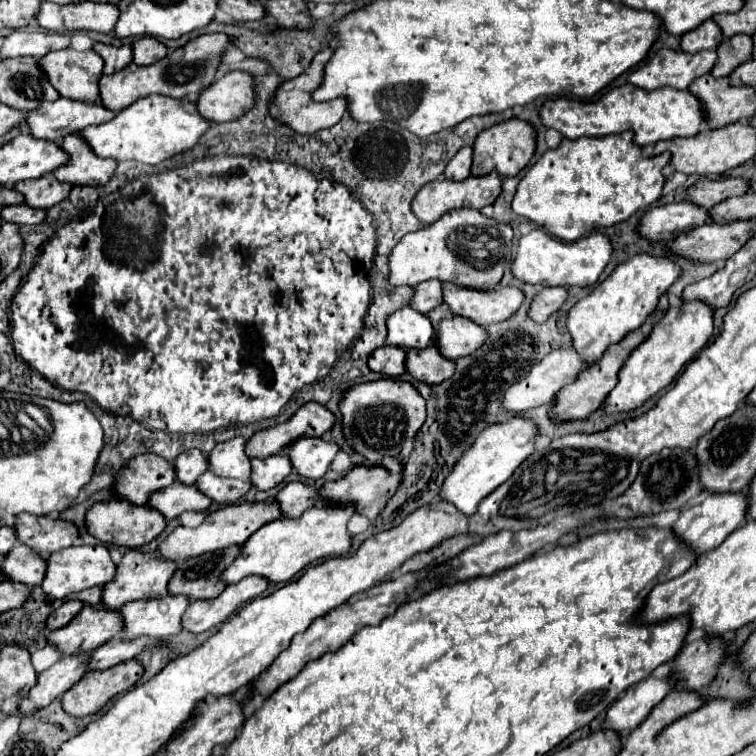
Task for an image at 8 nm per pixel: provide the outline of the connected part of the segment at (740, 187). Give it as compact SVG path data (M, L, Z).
M699 179L695 185L687 189L687 201L709 209L713 207L713 203L721 203L729 197L743 195L747 191L749 191L749 181L745 179L723 179L723 181Z

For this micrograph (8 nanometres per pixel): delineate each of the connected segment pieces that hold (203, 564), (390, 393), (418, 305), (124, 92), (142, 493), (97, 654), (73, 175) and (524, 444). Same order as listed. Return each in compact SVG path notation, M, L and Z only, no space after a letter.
M227 547L221 551L213 551L209 555L199 555L189 561L181 561L177 565L177 571L169 579L169 593L171 595L183 595L187 599L213 599L217 597L225 587L217 583L217 575L233 563L237 557L237 551L241 547Z
M377 379L371 383L353 385L339 403L345 441L351 449L363 455L371 465L377 465L383 455L399 455L407 439L415 439L425 421L425 399L411 383L395 379Z
M435 279L429 281L429 283L417 285L409 307L423 313L423 315L427 315L431 309L441 305L441 287L443 287L443 283L437 283Z
M221 33L201 35L193 41L189 41L185 47L167 53L163 59L159 59L157 63L153 63L149 67L137 67L135 63L131 63L113 75L101 77L101 81L99 81L101 103L109 111L121 111L121 107L127 107L129 103L133 103L133 99L141 99L141 95L157 93L157 95L167 95L173 99L185 99L185 97L197 95L209 83L215 81L217 67L221 63L219 57L227 45L229 45L227 35L221 35Z
M143 453L127 461L115 475L113 491L135 505L145 505L149 495L173 483L173 463L153 453Z
M109 639L109 643L97 647L97 651L91 653L87 661L87 671L105 671L109 667L115 667L123 661L129 661L145 647L145 643L153 643L153 639L135 639L133 643L127 643L125 639Z
M77 135L65 137L63 151L69 155L69 163L53 171L55 179L59 179L61 183L89 187L105 185L117 167L117 163L109 163L109 159L97 159L97 155L93 155L89 147L85 147L85 143L77 139Z
M513 417L487 427L477 435L475 443L463 451L461 459L445 477L439 499L455 505L463 515L473 515L477 511L477 505L501 483L505 483L513 475L513 471L535 451L535 439L537 429L533 421L525 417Z

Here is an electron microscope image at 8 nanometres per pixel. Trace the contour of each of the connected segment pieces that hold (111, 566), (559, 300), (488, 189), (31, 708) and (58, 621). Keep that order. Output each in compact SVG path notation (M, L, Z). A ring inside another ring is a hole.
M73 545L67 549L61 549L53 553L47 559L47 569L45 569L45 579L41 583L41 589L55 599L65 599L69 593L77 593L95 585L109 583L115 575L115 563L109 557L109 549L105 545Z
M545 287L545 289L535 293L527 315L537 323L545 323L551 313L561 309L565 297L567 297L567 289L563 289L563 287Z
M493 171L489 175L483 177L467 177L465 181L447 181L447 179L437 179L431 181L427 185L423 185L417 195L411 201L411 211L415 213L415 217L423 223L423 225L431 225L435 223L443 213L451 211L451 209L461 209L461 207L469 207L469 209L481 209L485 205L491 205L497 195L501 193L501 179L499 175Z
M85 655L61 657L55 665L43 671L37 677L33 691L29 691L27 697L19 701L19 717L35 715L39 709L47 707L53 699L69 691L85 675L85 671L81 671L81 663L85 663Z
M67 599L59 609L55 609L49 617L47 617L47 623L45 623L45 627L47 629L61 629L61 627L65 627L79 611L81 611L81 601L77 601L77 599Z

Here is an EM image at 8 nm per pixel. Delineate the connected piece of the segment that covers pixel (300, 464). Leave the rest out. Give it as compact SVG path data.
M297 439L287 449L287 457L293 469L307 479L321 479L331 461L335 459L339 447L325 439Z

